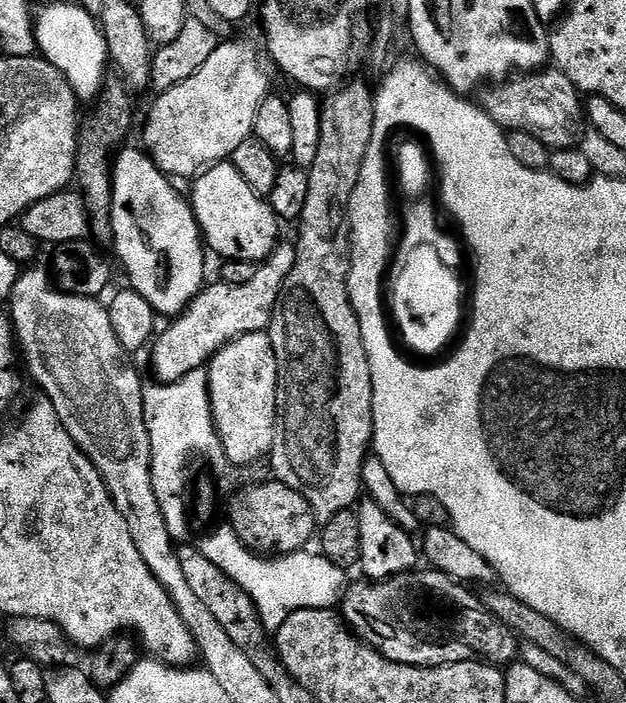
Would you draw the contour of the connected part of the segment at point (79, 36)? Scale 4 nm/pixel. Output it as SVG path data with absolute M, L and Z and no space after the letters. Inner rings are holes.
M76 2L71 4L48 4L44 9L37 11L34 16L36 46L39 55L49 60L67 78L68 84L76 92L77 101L88 102L95 101L100 94L100 89L104 87L106 73L104 67L109 67L108 47L104 41L104 35L100 32L100 25L97 17L87 12Z

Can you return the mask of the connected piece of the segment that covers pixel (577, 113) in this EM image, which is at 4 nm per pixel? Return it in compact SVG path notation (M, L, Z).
M548 66L535 74L517 75L515 78L509 78L489 87L484 94L482 107L498 127L508 132L529 132L534 134L534 138L538 138L538 142L542 142L549 150L577 147L582 135L580 123L583 125L586 120L586 108L582 103L582 93L574 86L574 82L570 82L570 78L566 78L566 74L560 71L559 68Z

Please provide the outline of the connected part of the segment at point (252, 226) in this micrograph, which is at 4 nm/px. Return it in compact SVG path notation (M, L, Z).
M232 163L213 164L212 167L195 177L193 184L196 185L192 188L192 196L190 195L192 213L196 216L205 245L211 251L213 248L221 256L219 258L221 261L245 260L248 264L259 265L271 256L281 239L281 221L277 220L267 199L254 194L254 190L250 190L250 186L246 186L246 178L242 178L242 174L238 174L238 170L234 170Z

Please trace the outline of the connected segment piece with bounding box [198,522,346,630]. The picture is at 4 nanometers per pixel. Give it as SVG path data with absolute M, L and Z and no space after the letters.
M224 522L204 541L198 544L200 552L218 566L231 580L238 582L242 590L251 594L258 614L264 620L264 627L275 630L286 622L294 610L303 608L332 608L341 599L346 588L345 569L339 568L332 561L312 550L301 550L288 555L280 554L275 558L261 558L253 549L245 546L232 528Z

